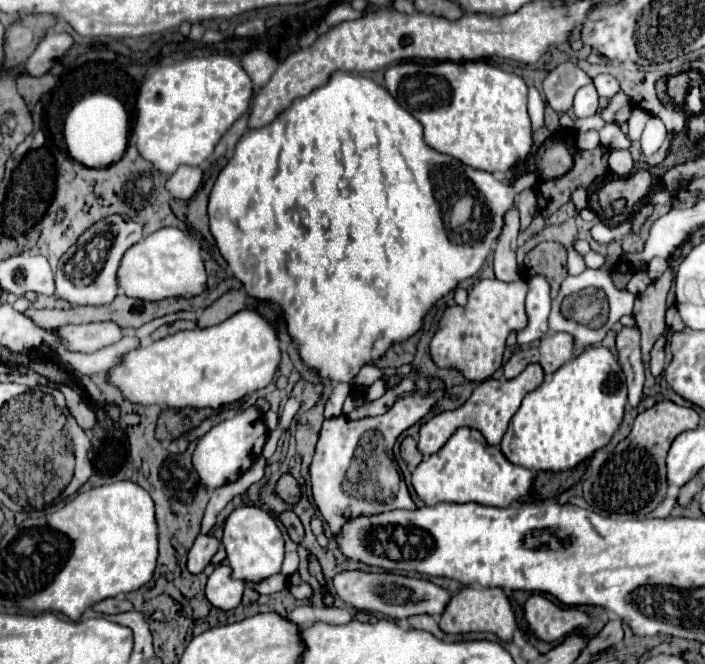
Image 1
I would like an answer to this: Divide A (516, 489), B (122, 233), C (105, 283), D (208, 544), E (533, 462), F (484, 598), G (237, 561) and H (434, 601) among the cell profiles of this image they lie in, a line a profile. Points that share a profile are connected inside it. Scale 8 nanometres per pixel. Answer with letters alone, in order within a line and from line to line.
A
B C
D
E
F
G
H

